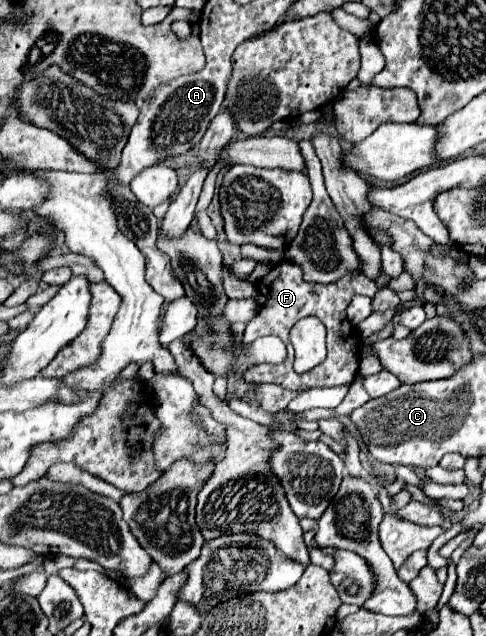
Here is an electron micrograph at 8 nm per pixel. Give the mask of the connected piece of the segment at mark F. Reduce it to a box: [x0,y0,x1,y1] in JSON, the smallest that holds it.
[244,260,378,390]

